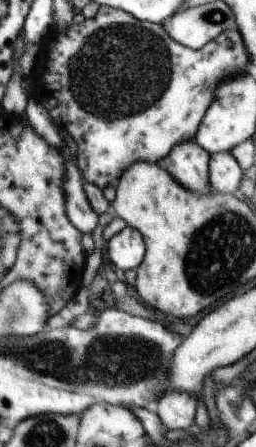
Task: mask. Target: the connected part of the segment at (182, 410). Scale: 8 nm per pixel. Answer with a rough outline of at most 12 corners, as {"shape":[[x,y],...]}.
{"shape":[[166,388],[157,416],[168,430],[194,429],[198,398]]}

